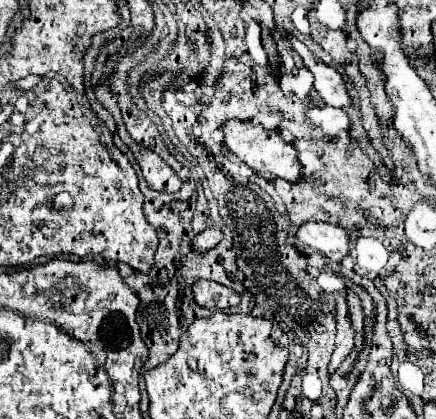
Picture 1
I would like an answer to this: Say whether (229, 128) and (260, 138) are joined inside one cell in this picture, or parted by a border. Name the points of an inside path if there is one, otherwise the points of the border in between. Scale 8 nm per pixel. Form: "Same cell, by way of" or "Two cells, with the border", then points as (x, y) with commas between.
Same cell, by way of (243, 136)

